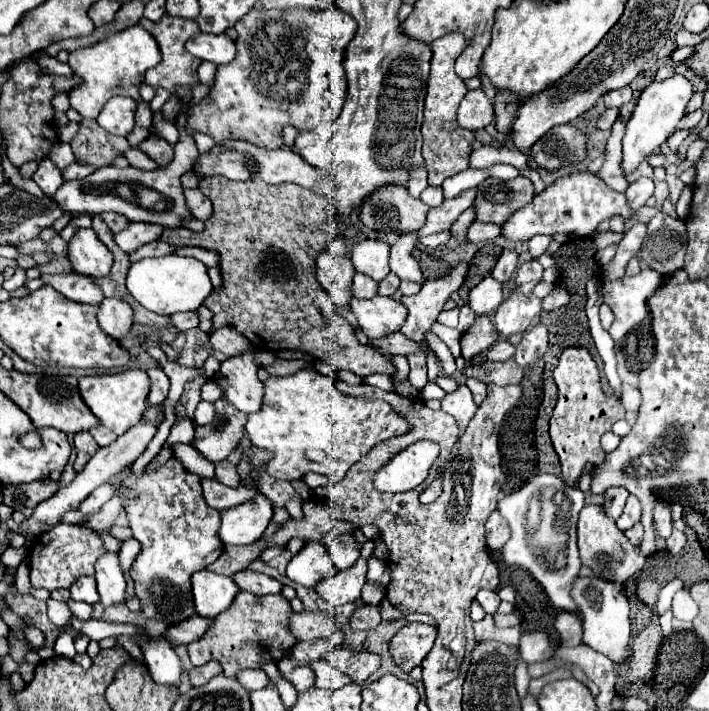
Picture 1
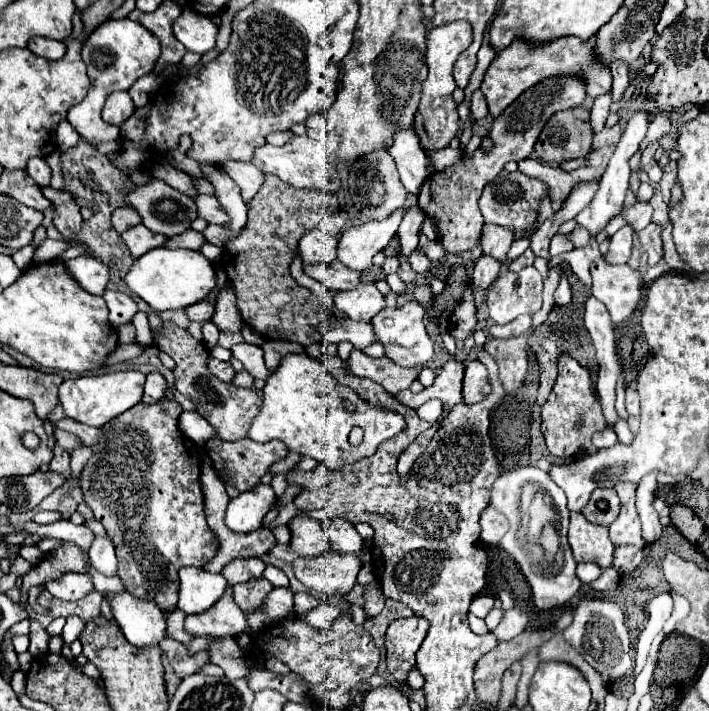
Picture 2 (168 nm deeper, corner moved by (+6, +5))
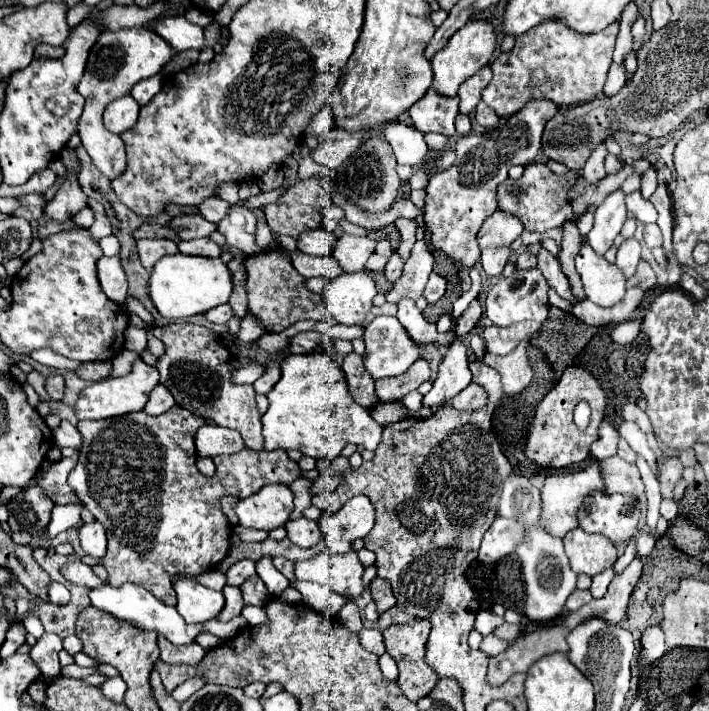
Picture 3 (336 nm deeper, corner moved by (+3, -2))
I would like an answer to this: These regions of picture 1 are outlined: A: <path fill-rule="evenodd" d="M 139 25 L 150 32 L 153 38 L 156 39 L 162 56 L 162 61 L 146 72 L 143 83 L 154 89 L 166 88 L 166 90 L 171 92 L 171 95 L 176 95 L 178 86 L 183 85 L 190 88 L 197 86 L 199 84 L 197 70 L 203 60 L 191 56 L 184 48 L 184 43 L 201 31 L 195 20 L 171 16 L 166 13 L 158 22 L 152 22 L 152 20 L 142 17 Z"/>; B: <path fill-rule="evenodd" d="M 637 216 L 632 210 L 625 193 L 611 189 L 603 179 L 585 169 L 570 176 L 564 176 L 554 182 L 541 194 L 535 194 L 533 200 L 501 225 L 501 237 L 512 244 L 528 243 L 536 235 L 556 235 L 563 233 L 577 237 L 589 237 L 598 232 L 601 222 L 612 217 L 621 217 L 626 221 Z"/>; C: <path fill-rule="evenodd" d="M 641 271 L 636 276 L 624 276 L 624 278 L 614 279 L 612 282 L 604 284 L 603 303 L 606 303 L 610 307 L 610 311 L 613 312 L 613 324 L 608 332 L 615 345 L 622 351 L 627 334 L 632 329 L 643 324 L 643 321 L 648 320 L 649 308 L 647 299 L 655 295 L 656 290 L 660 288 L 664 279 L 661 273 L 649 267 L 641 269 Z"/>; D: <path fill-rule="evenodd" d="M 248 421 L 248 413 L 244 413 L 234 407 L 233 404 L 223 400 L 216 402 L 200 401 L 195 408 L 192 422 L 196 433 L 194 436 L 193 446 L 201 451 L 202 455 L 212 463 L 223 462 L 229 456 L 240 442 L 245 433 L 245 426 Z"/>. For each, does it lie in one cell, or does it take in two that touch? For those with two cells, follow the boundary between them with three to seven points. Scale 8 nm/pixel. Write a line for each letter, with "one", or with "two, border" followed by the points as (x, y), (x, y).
A: one
B: one
C: one
D: two, border (213, 403), (214, 414), (212, 420), (195, 427)

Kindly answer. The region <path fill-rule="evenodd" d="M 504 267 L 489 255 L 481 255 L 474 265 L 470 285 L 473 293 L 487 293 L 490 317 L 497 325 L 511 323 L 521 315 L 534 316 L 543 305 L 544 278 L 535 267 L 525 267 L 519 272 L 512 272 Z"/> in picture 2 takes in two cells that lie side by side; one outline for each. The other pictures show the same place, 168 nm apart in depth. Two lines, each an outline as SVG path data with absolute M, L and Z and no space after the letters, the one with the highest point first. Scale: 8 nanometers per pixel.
M481 255L475 263L474 273L472 273L472 283L470 287L473 293L478 293L479 291L487 293L504 267L505 265L499 263L499 261L496 261L496 259L491 258L489 255Z
M535 267L512 272L502 269L487 291L487 307L495 324L511 323L521 315L534 316L543 305L544 278Z

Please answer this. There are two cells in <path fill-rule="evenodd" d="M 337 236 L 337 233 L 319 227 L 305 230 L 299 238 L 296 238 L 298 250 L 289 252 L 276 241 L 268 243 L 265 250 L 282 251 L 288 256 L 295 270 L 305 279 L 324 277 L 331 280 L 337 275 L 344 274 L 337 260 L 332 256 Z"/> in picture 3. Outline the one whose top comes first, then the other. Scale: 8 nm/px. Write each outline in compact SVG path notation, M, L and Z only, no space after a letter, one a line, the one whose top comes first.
M319 227L305 230L300 234L299 238L296 238L296 244L298 250L310 256L329 256L332 255L337 236L337 233Z
M276 241L268 243L265 250L282 251L288 256L288 260L291 261L295 270L305 279L324 277L331 280L332 278L336 278L337 275L344 274L341 267L339 267L337 260L335 260L332 255L310 256L309 254L305 254L305 252L301 252L301 250L289 252L284 246L280 246Z

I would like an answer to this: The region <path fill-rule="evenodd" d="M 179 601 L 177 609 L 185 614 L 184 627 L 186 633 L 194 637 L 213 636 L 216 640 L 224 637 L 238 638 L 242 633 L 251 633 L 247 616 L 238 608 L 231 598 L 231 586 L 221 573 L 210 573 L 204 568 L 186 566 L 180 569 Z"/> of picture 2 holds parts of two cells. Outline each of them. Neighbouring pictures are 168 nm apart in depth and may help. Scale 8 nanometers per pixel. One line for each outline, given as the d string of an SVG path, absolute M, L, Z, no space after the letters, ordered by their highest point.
M186 566L180 569L179 575L179 601L177 609L185 615L195 615L209 611L222 594L225 594L229 583L221 573L210 573L204 568Z
M231 586L209 611L195 615L185 615L186 633L194 637L213 636L216 640L224 637L238 638L242 633L251 633L247 616L231 598Z

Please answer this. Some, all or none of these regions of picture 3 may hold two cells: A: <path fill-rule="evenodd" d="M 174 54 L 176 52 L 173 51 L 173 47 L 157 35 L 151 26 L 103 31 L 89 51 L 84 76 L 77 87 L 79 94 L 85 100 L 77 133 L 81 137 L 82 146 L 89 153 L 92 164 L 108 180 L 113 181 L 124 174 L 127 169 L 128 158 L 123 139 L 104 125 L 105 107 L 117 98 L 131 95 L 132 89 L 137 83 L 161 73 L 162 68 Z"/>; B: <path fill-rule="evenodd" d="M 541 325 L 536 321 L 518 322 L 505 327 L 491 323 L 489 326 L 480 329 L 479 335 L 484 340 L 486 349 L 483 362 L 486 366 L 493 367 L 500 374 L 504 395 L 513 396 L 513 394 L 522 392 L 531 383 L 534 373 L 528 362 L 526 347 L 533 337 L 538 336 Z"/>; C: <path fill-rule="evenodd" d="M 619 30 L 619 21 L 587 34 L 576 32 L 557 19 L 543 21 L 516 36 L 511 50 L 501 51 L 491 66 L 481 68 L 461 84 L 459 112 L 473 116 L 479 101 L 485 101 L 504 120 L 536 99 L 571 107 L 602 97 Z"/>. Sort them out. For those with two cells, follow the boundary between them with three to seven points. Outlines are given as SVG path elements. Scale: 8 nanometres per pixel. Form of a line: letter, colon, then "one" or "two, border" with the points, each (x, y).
A: one
B: two, border (537, 333), (534, 332), (504, 355), (486, 353)
C: two, border (490, 66), (491, 78), (490, 82), (481, 92), (482, 100)

